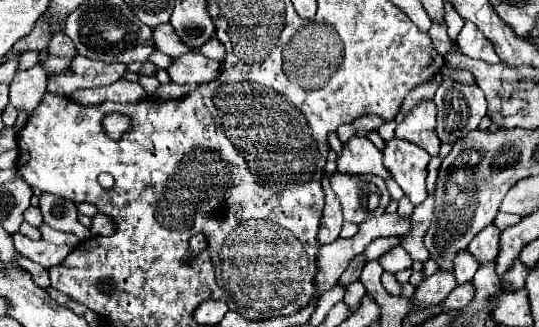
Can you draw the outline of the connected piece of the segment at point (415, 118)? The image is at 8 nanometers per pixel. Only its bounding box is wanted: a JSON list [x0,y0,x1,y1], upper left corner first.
[396,101,440,157]

